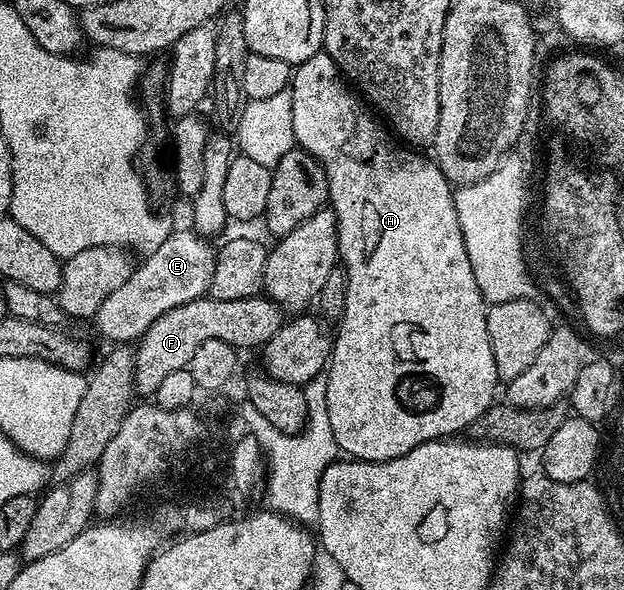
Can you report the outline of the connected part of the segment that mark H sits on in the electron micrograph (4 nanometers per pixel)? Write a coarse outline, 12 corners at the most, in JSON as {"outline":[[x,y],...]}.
{"outline":[[330,54],[295,66],[346,307],[339,452],[389,461],[497,400],[453,188]]}

